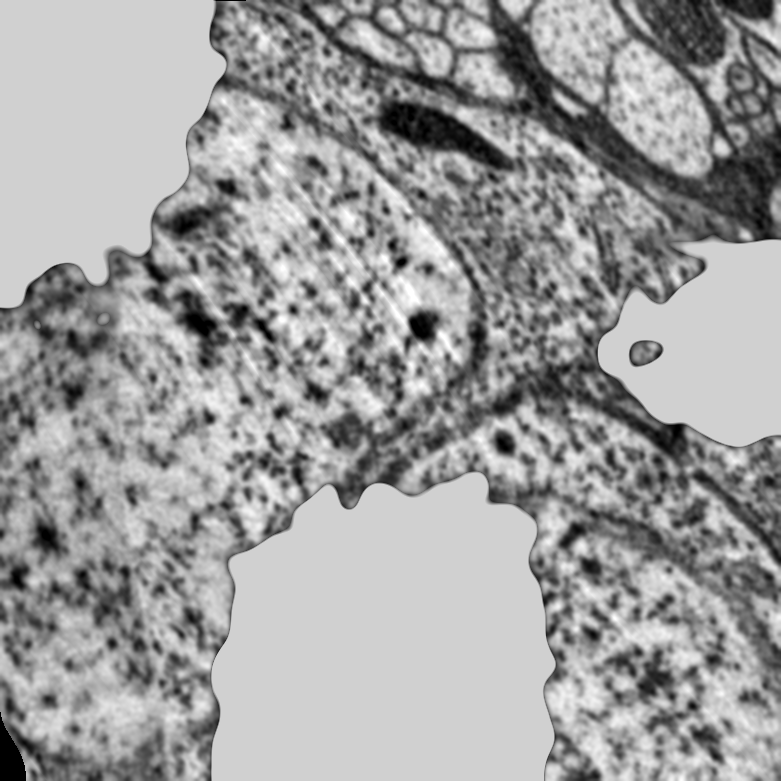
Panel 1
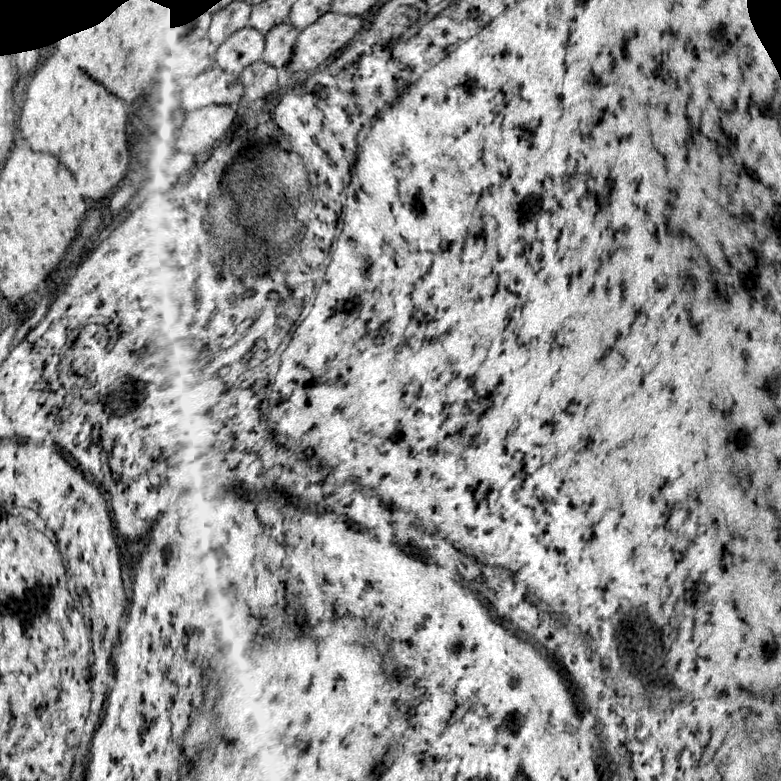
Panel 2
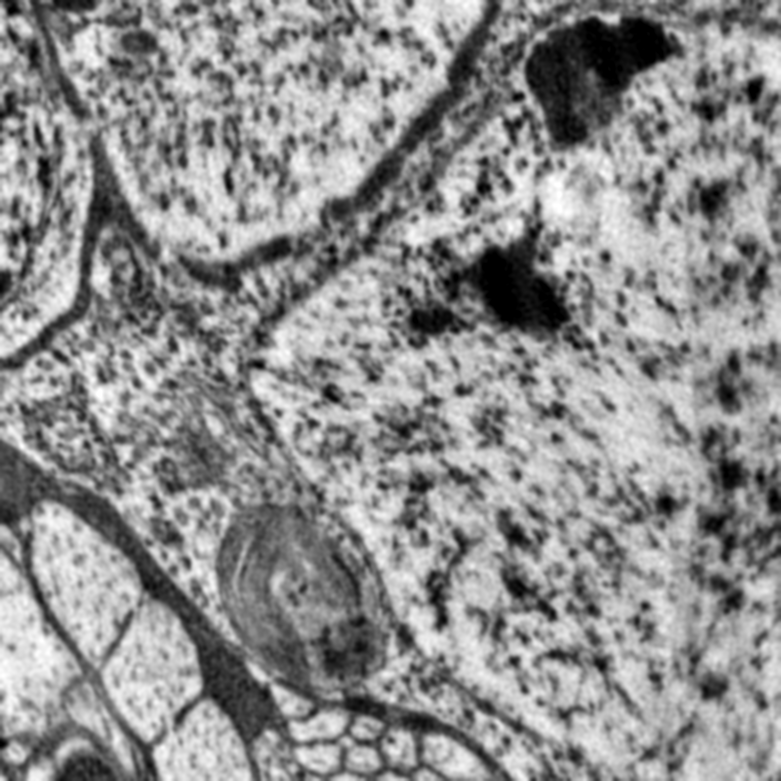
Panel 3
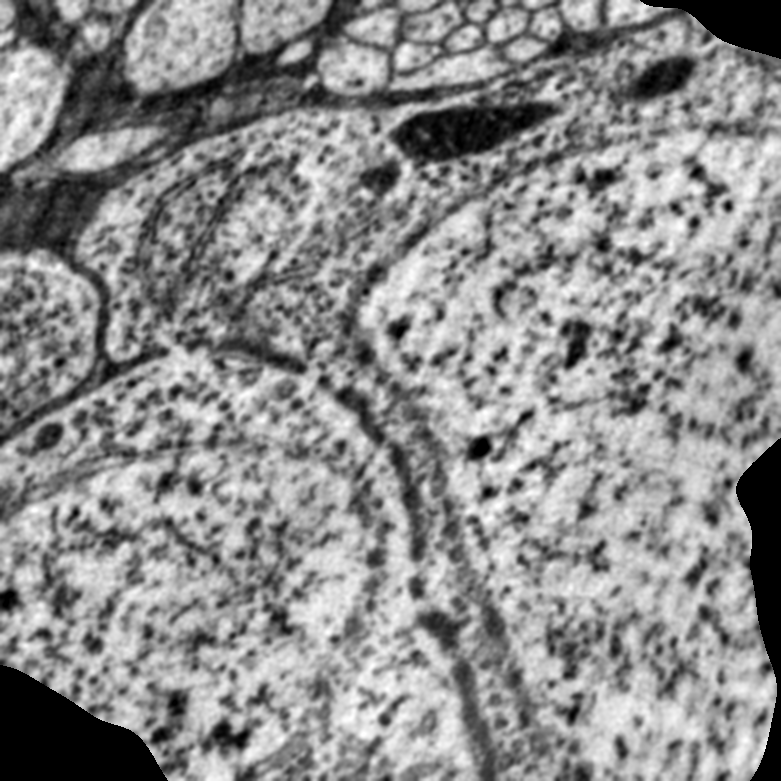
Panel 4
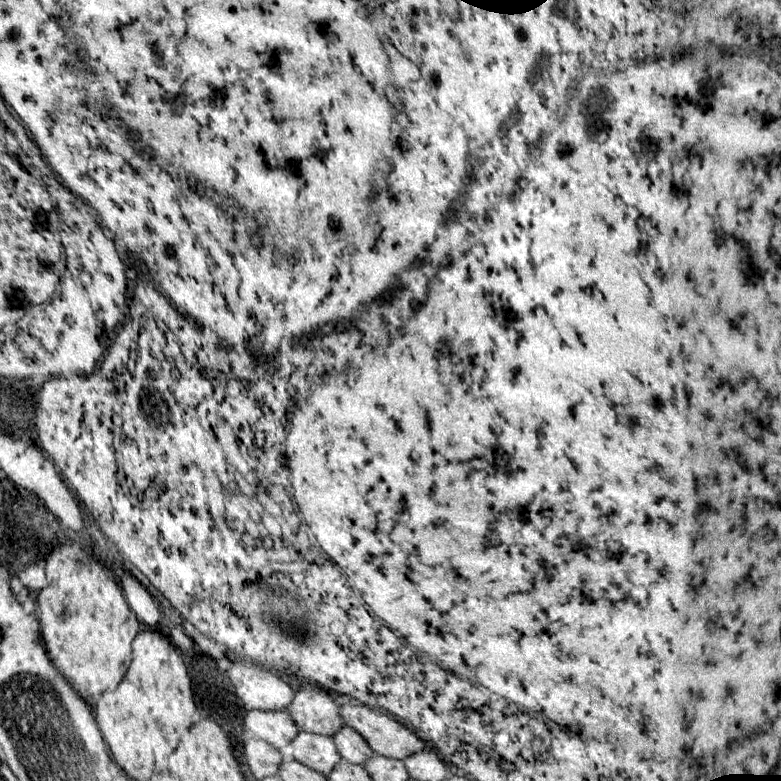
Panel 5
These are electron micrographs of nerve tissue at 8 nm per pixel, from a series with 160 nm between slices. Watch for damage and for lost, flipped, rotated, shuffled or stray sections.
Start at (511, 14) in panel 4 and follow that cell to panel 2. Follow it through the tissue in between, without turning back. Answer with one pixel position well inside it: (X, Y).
(307, 7)

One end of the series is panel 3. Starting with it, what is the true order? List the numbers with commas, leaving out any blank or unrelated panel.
3, 2, 5, 1, 4

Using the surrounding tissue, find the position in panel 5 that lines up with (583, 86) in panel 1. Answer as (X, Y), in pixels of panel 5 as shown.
(151, 665)

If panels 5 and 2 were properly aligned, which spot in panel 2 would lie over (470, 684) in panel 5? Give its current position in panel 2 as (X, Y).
(413, 86)

